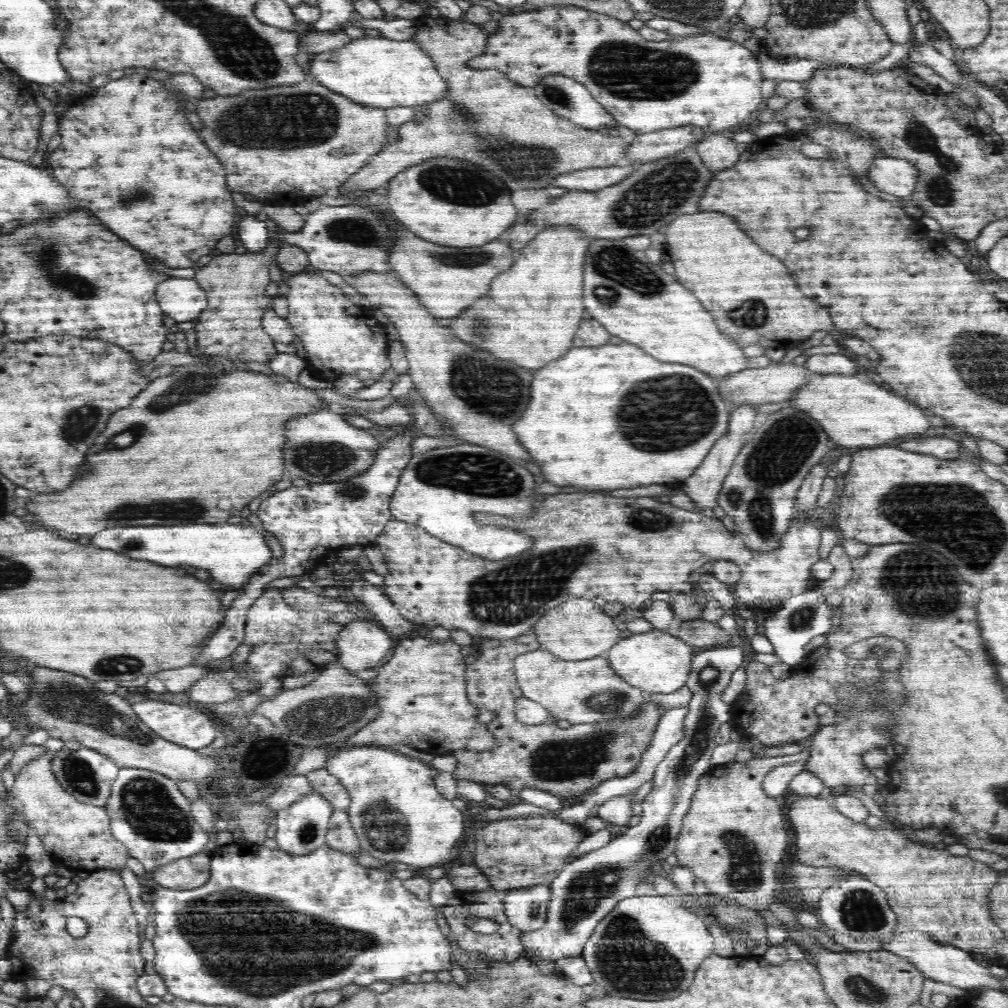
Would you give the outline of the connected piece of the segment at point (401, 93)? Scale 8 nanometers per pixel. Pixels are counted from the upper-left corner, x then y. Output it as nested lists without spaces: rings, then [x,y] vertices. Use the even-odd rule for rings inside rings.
[[[382,36],[352,39],[339,49],[313,54],[308,71],[322,86],[352,102],[374,108],[418,108],[449,93],[434,61],[413,40],[390,40]]]

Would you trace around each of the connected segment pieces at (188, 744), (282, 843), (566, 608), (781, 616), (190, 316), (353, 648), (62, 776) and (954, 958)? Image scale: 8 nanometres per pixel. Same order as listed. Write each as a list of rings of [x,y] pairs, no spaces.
[[[148,699],[144,702],[132,704],[131,708],[139,717],[139,720],[142,720],[152,731],[161,736],[162,739],[194,751],[211,747],[214,738],[219,734],[214,727],[214,722],[208,718],[205,712],[193,710],[190,704],[185,702],[183,704],[171,704]]]
[[[312,790],[308,796],[302,796],[288,808],[277,811],[274,820],[277,828],[275,835],[277,848],[292,856],[304,856],[326,845],[326,834],[330,830],[330,816],[332,816],[333,810],[334,808],[327,800]]]
[[[573,597],[542,616],[534,625],[533,631],[542,648],[562,660],[575,661],[591,659],[598,655],[605,656],[606,652],[621,639],[621,627],[616,618],[597,608],[592,600]]]
[[[810,588],[803,593],[790,597],[783,607],[773,615],[765,617],[765,636],[773,644],[780,661],[799,669],[804,665],[807,652],[803,649],[814,636],[832,631],[837,622],[836,607],[825,601],[819,588]]]
[[[170,277],[163,280],[157,286],[155,297],[163,313],[176,323],[192,321],[207,307],[206,292],[195,278]]]
[[[351,621],[337,638],[339,662],[352,672],[374,669],[390,656],[398,640],[372,621]]]
[[[83,747],[80,750],[62,748],[59,752],[56,752],[50,767],[52,767],[52,773],[54,773],[58,782],[76,800],[81,801],[84,805],[102,807],[108,802],[112,783],[119,773],[119,767],[106,756]]]
[[[904,931],[891,934],[889,942],[883,942],[880,950],[893,952],[908,962],[912,963],[916,969],[920,969],[927,979],[943,982],[965,990],[975,989],[985,986],[988,989],[996,989],[1006,993],[1005,983],[994,978],[988,970],[972,958],[971,953],[967,953],[951,944],[940,944],[932,938],[932,935],[920,931]]]

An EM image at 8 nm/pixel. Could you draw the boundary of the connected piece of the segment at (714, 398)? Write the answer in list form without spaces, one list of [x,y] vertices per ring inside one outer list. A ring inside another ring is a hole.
[[[614,340],[614,344],[604,344],[600,348],[572,348],[570,352],[566,352],[566,356],[558,358],[554,364],[548,364],[546,368],[540,368],[534,374],[534,380],[530,386],[532,396],[526,406],[526,412],[522,414],[522,420],[518,420],[514,424],[514,434],[522,436],[522,438],[518,438],[520,444],[530,452],[532,460],[538,462],[546,480],[550,480],[552,484],[560,484],[560,487],[564,484],[572,484],[578,490],[595,492],[596,490],[618,490],[618,488],[641,487],[651,484],[675,487],[681,485],[690,476],[694,476],[694,470],[703,462],[714,443],[727,432],[729,414],[726,410],[726,402],[719,395],[717,386],[718,383],[714,377],[690,365],[656,360],[634,344]]]

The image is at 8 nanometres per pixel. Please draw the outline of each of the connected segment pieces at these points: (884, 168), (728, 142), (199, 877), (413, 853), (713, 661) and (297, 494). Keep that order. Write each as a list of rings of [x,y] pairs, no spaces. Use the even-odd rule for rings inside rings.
[[[878,158],[874,159],[867,172],[867,185],[874,192],[886,192],[884,197],[891,199],[910,198],[914,192],[918,170],[907,160],[899,158]],[[874,184],[874,186],[872,186]]]
[[[714,133],[694,144],[702,162],[712,172],[726,170],[738,162],[739,152],[734,139]]]
[[[198,853],[156,867],[150,876],[157,886],[191,889],[202,886],[210,878],[210,857]]]
[[[384,746],[340,748],[328,758],[325,769],[342,783],[350,795],[346,812],[362,853],[386,862],[404,862],[414,870],[421,870],[448,861],[457,850],[456,842],[464,834],[464,814],[436,788],[434,776],[438,769]]]
[[[716,645],[704,648],[693,656],[690,678],[686,681],[686,687],[692,692],[693,698],[688,702],[689,712],[684,720],[684,738],[674,746],[658,766],[653,774],[650,792],[641,803],[642,815],[639,824],[624,829],[621,835],[613,837],[606,846],[596,848],[594,852],[588,852],[572,862],[565,863],[562,870],[550,882],[550,902],[548,902],[548,914],[544,926],[540,930],[524,933],[520,936],[520,943],[524,947],[523,957],[531,960],[531,957],[544,961],[556,962],[569,956],[583,956],[583,950],[588,939],[592,936],[602,918],[622,899],[636,896],[635,890],[638,884],[646,878],[646,870],[650,870],[653,862],[664,860],[674,854],[677,838],[683,828],[683,820],[690,811],[690,804],[694,792],[698,790],[698,780],[709,771],[712,766],[710,758],[714,748],[717,748],[716,733],[720,726],[731,720],[730,706],[721,698],[725,687],[729,686],[732,673],[738,670],[744,662],[744,649],[740,646]]]
[[[409,426],[403,433],[390,433],[381,438],[379,449],[375,452],[372,466],[363,473],[346,482],[307,484],[302,487],[292,485],[275,492],[259,504],[257,516],[263,528],[270,531],[282,545],[284,556],[270,560],[258,574],[250,578],[244,592],[232,602],[222,628],[212,636],[206,648],[198,653],[196,666],[204,666],[214,660],[229,660],[230,654],[244,642],[246,614],[253,602],[264,591],[264,585],[275,578],[300,576],[310,570],[309,563],[323,558],[328,548],[345,547],[356,544],[366,546],[384,530],[392,518],[390,501],[400,483],[400,476],[412,458],[412,440],[419,436],[416,427]]]

